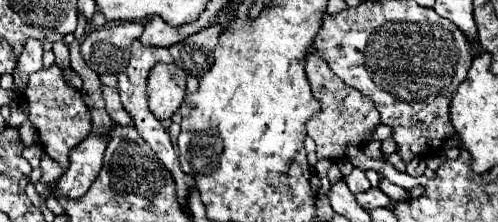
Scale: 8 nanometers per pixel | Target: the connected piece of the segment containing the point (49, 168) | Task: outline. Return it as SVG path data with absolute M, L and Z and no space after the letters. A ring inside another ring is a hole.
M42 155L42 161L40 161L40 169L42 169L42 183L44 185L50 185L52 181L56 181L64 171L58 167L58 163L54 159L50 159L48 155Z

